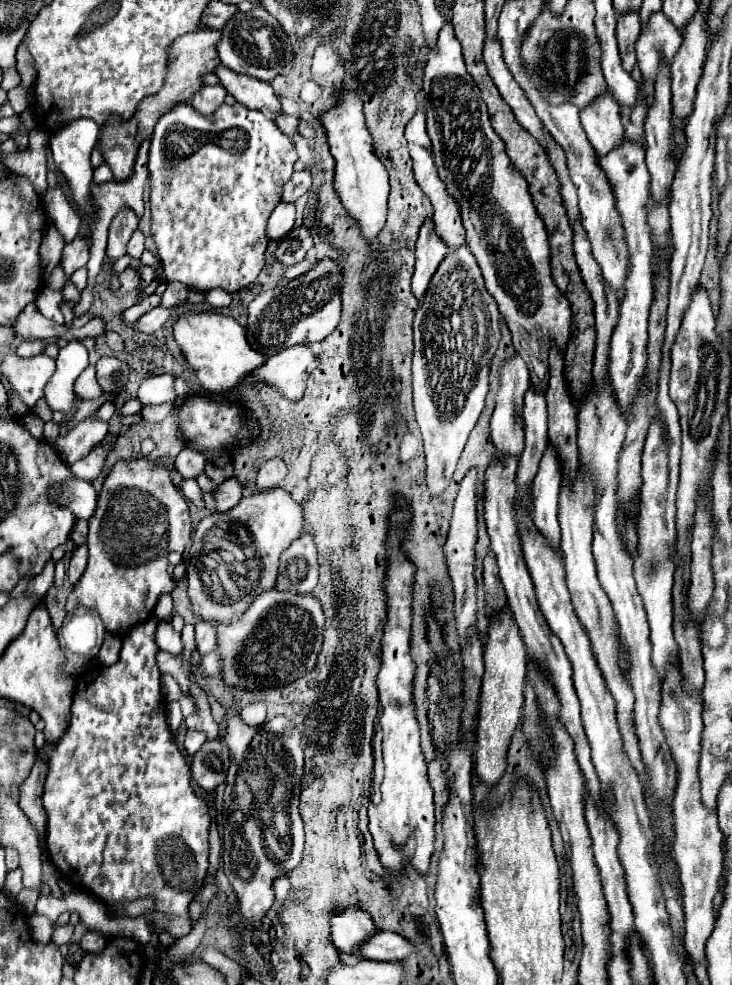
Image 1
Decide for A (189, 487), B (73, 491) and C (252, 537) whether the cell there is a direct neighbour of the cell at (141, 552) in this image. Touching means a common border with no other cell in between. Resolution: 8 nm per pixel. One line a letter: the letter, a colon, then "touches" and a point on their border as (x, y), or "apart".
A: touches (182, 494)
B: touches (96, 508)
C: touches (190, 543)

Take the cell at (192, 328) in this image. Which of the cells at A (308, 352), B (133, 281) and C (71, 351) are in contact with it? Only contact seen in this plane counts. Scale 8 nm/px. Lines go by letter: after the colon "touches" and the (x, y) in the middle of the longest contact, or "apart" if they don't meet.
A: touches (260, 366)
B: apart
C: apart

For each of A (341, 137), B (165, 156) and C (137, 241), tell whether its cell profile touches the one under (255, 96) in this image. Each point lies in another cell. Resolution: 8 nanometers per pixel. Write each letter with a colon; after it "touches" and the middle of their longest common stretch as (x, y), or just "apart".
A: apart
B: touches (254, 109)
C: apart

